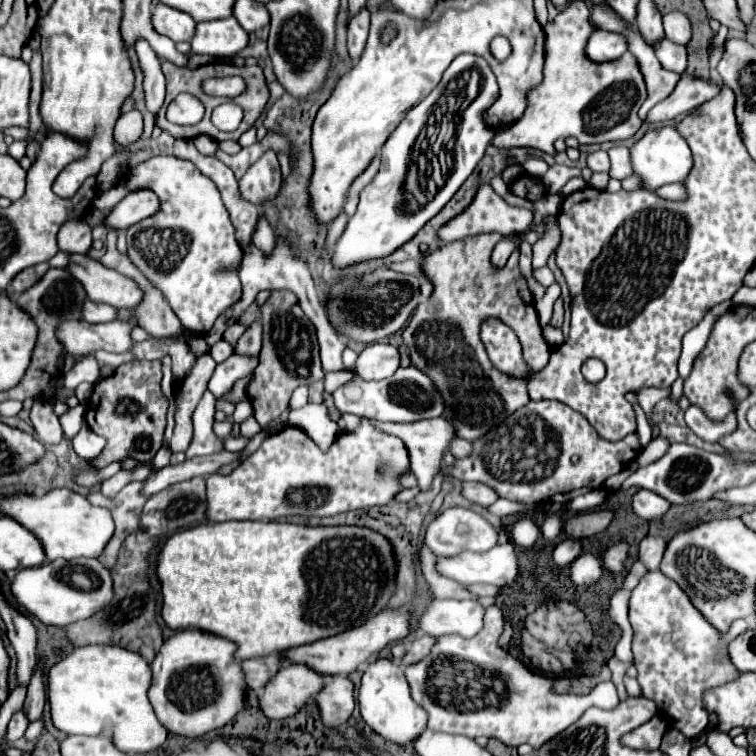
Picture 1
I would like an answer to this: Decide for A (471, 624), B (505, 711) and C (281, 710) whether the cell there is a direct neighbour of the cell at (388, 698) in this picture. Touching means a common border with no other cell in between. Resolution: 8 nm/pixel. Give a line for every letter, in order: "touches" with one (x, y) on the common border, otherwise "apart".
A: apart
B: touches (413, 697)
C: apart

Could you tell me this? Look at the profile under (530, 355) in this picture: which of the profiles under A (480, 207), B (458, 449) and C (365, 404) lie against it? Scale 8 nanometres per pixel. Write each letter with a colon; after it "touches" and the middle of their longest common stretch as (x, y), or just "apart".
A: touches (473, 235)
B: touches (462, 438)
C: touches (433, 384)

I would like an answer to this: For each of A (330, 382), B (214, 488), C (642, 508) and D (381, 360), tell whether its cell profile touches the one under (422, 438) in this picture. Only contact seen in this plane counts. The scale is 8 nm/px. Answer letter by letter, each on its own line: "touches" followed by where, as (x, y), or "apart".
A: apart
B: touches (393, 436)
C: apart
D: apart

